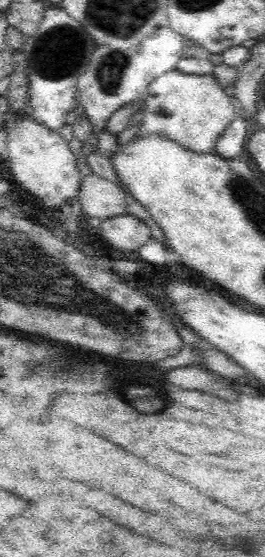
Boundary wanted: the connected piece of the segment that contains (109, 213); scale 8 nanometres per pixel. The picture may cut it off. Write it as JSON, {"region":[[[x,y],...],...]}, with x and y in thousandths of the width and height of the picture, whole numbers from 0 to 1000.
{"region":[[[325,307],[309,318],[309,332],[302,332],[287,359],[306,366],[317,384],[389,395],[479,382],[468,348],[442,330],[355,309]]]}

